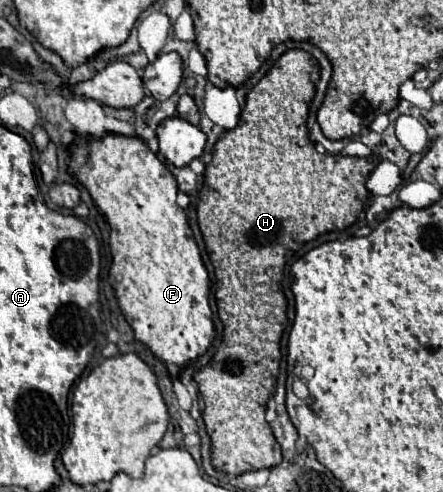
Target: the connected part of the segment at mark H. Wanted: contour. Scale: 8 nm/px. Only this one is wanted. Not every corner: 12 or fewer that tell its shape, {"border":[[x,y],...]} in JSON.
{"border":[[287,50],[217,140],[197,220],[223,338],[195,374],[211,464],[281,462],[265,420],[285,260],[355,224],[373,158],[319,154]]}

